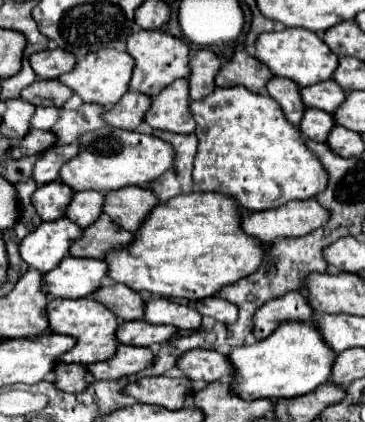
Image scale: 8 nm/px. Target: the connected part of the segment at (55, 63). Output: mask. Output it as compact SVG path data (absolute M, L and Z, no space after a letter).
M60 48L56 50L44 50L44 52L36 52L28 58L32 70L36 72L36 76L50 80L50 78L58 78L66 72L70 72L76 64L76 58Z

